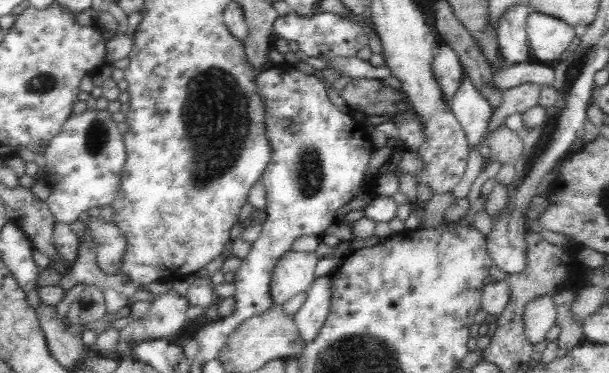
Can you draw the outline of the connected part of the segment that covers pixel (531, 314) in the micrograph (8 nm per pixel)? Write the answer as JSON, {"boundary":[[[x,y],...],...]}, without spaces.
{"boundary":[[[538,296],[525,307],[523,325],[530,344],[541,343],[556,324],[557,308],[553,296]]]}

